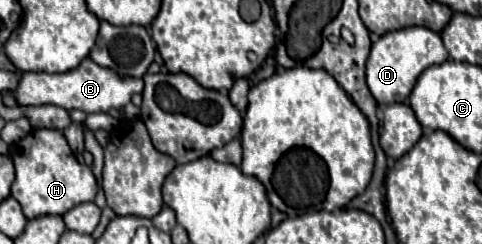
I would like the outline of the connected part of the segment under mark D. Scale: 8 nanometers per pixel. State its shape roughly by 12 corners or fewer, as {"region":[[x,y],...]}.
{"region":[[405,27],[373,43],[377,105],[407,103],[417,77],[449,59],[441,37]]}

